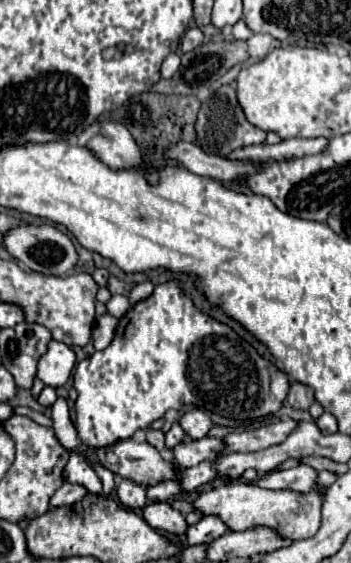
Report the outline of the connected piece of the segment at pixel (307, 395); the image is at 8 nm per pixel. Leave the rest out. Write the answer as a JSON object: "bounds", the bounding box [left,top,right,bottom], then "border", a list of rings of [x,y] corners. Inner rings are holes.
{"bounds":[286,382,314,408],"border":[[[292,382],[290,386],[290,392],[288,392],[288,398],[286,398],[286,404],[290,404],[292,408],[310,408],[310,404],[314,402],[314,390],[306,384],[300,384],[300,382]]]}

